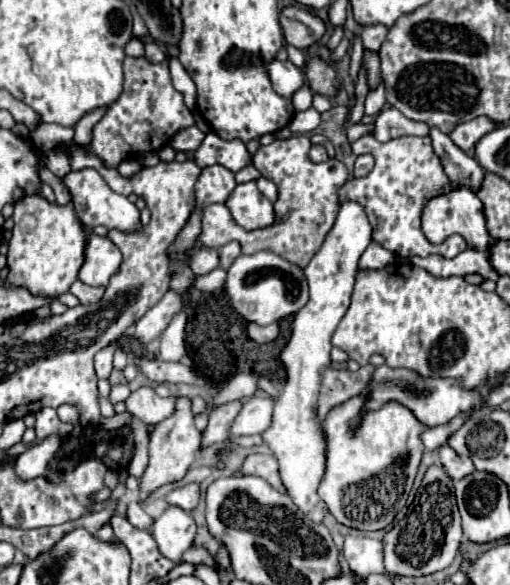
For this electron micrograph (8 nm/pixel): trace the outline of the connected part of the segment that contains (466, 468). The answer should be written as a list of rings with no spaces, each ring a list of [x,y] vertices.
[[[444,445],[444,447],[440,449],[440,461],[442,461],[446,473],[448,473],[454,481],[470,475],[470,473],[472,473],[472,467],[474,467],[474,465],[470,463],[470,459],[458,455],[458,453],[456,453],[452,447],[448,447],[448,445]]]

